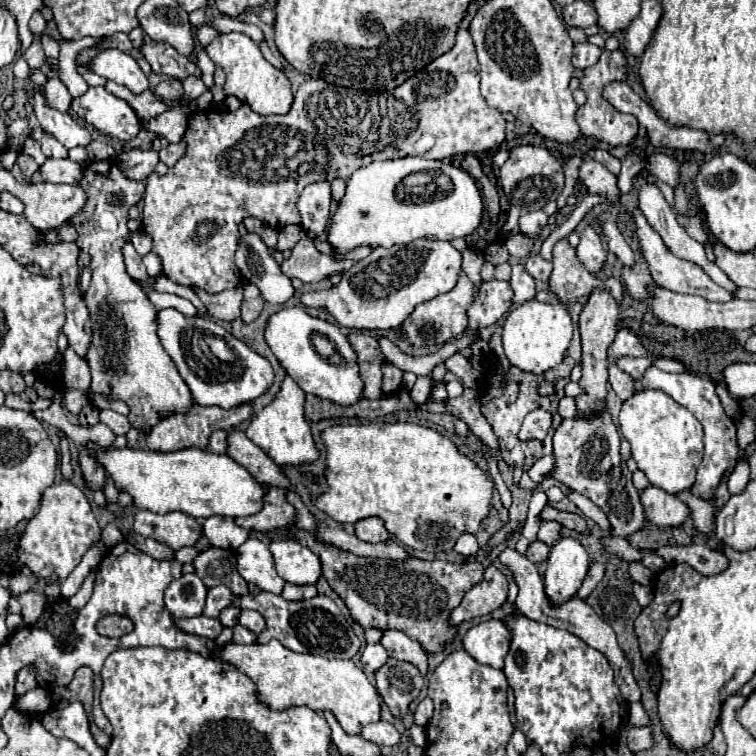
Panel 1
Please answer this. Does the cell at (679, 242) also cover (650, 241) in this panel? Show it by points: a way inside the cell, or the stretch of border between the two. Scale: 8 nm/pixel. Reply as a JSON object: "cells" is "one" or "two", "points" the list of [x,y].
{"cells":"two","points":[[644,215],[648,224],[660,235],[660,238],[668,247],[668,250],[672,251],[672,254],[696,265]]}

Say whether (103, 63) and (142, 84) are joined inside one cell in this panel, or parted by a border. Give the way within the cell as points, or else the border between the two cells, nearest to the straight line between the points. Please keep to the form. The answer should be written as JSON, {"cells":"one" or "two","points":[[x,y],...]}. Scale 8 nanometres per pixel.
{"cells":"one","points":[[121,72]]}

